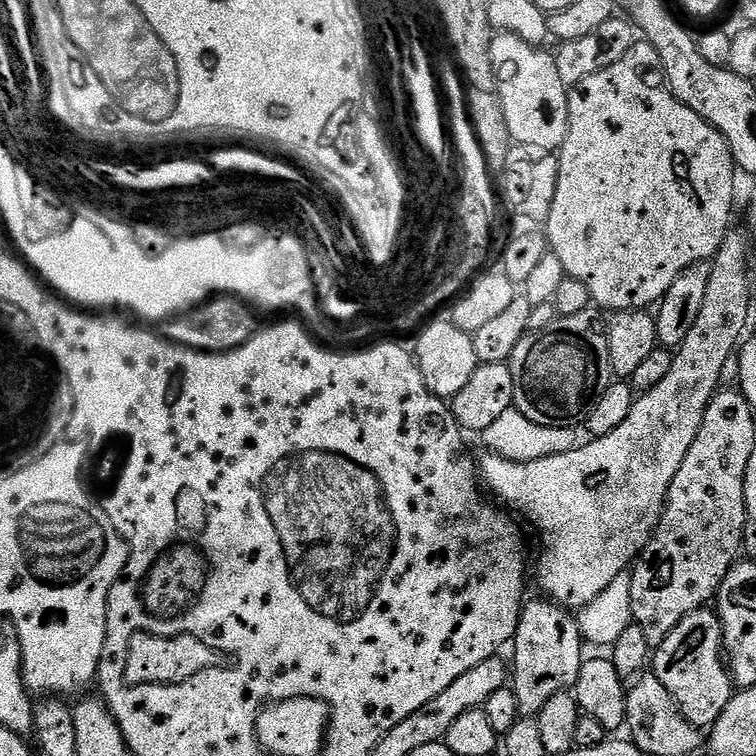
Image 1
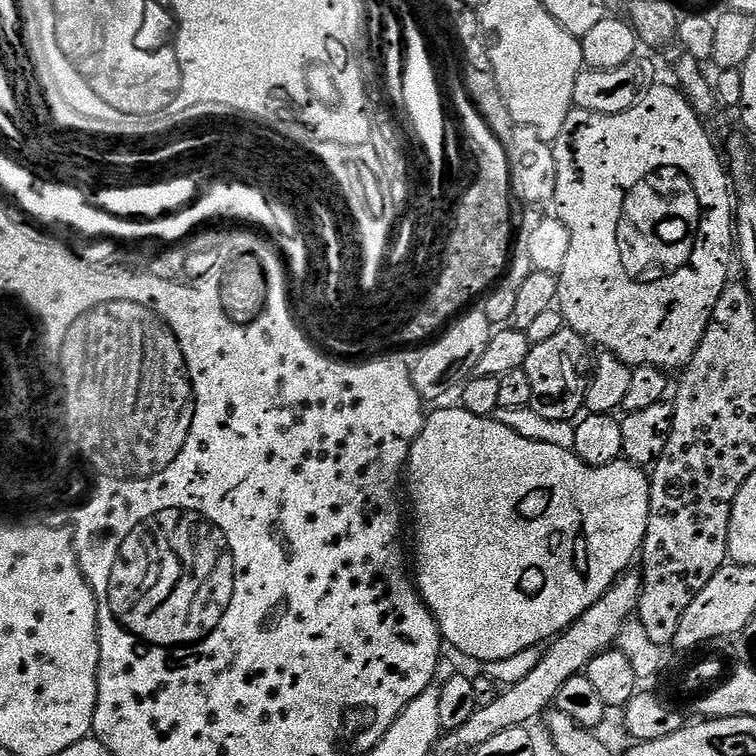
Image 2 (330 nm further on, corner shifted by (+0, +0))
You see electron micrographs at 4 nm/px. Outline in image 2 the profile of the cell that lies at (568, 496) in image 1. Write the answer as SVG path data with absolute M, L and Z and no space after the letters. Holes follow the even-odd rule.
M440 408L424 421L424 429L408 455L406 465L406 492L412 495L412 508L416 511L416 564L414 560L414 583L420 590L424 604L434 614L440 627L440 634L445 645L457 648L464 656L472 660L484 660L485 665L493 664L522 650L540 648L545 642L564 632L597 604L612 585L629 571L632 559L641 555L646 526L650 518L650 486L652 481L643 467L632 464L625 458L615 460L601 468L590 466L577 458L575 452L550 446L546 442L530 442L506 430L494 418L475 416L464 408Z

